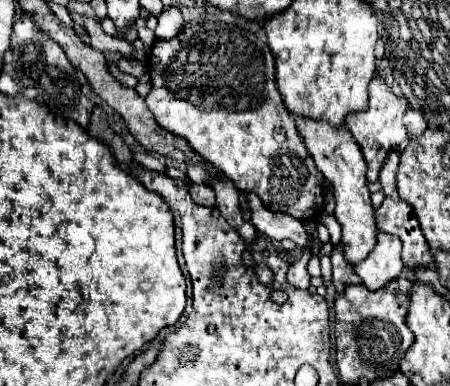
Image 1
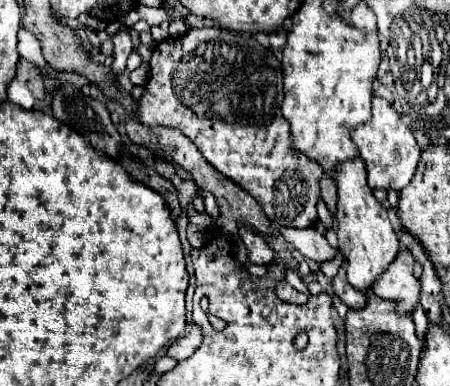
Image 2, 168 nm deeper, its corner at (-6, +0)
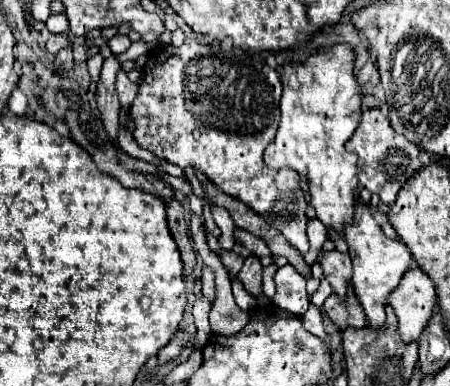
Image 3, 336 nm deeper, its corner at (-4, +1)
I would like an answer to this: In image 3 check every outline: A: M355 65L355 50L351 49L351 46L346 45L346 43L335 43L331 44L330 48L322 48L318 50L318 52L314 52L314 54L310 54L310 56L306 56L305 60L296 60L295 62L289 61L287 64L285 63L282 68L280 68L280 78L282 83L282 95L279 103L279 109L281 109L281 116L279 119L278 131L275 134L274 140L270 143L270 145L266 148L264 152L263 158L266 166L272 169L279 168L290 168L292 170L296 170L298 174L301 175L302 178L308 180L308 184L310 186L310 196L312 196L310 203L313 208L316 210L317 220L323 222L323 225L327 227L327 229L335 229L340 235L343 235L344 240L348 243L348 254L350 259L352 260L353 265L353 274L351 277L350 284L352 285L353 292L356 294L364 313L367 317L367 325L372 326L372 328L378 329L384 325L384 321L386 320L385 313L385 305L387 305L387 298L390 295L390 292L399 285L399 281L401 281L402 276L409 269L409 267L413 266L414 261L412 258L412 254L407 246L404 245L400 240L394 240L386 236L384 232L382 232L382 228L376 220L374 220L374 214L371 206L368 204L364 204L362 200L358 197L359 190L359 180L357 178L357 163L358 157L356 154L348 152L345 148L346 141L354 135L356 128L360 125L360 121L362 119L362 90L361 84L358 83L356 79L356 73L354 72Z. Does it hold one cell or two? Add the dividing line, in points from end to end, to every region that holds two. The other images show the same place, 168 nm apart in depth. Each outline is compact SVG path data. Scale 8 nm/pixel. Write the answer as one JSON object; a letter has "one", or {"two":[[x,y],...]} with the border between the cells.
{"A":{"two":[[357,196],[354,199],[352,220],[342,229],[343,234]]}}

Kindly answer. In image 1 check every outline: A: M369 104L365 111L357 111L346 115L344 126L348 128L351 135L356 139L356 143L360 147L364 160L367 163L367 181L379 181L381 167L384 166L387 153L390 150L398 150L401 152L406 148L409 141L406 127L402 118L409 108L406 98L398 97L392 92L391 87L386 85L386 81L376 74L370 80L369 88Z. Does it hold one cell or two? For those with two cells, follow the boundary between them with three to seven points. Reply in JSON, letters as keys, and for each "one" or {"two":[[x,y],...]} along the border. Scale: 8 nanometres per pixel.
{"A":"one"}

